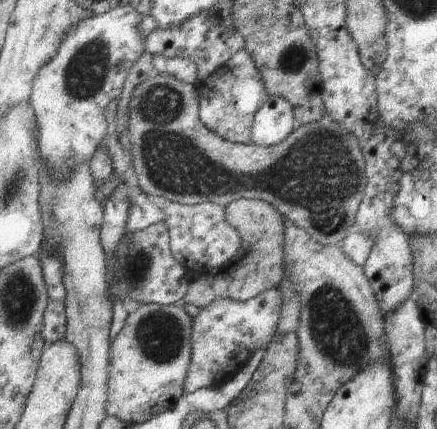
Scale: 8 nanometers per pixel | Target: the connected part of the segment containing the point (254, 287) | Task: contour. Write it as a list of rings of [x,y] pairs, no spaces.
[[[236,200],[227,205],[229,222],[242,234],[240,251],[224,267],[192,275],[189,292],[183,302],[201,310],[214,300],[232,298],[246,301],[272,288],[284,279],[286,226],[285,219],[273,205],[262,200]]]

